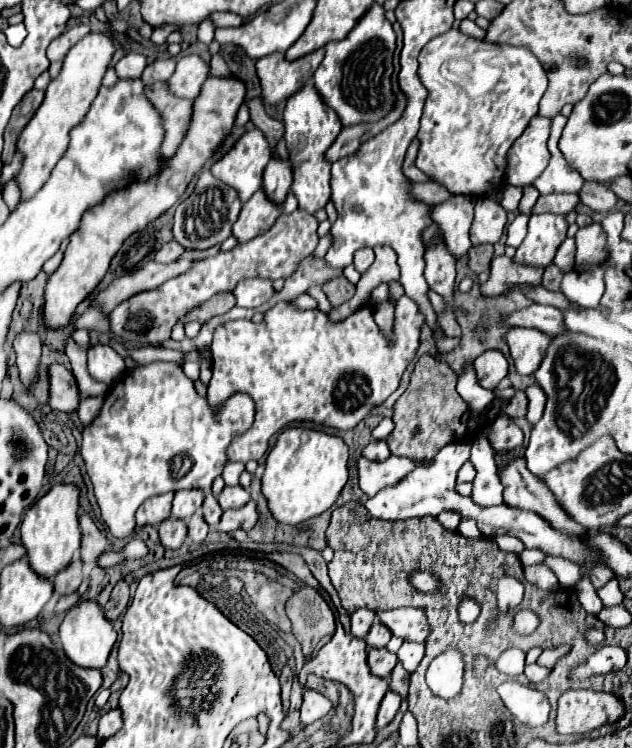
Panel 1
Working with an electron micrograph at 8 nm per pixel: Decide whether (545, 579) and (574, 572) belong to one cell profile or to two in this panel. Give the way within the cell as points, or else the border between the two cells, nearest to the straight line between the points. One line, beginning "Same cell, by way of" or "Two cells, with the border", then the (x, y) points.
Two cells, with the border (543, 563), (546, 564), (556, 574), (556, 577), (558, 577), (558, 583), (560, 584), (560, 587)

